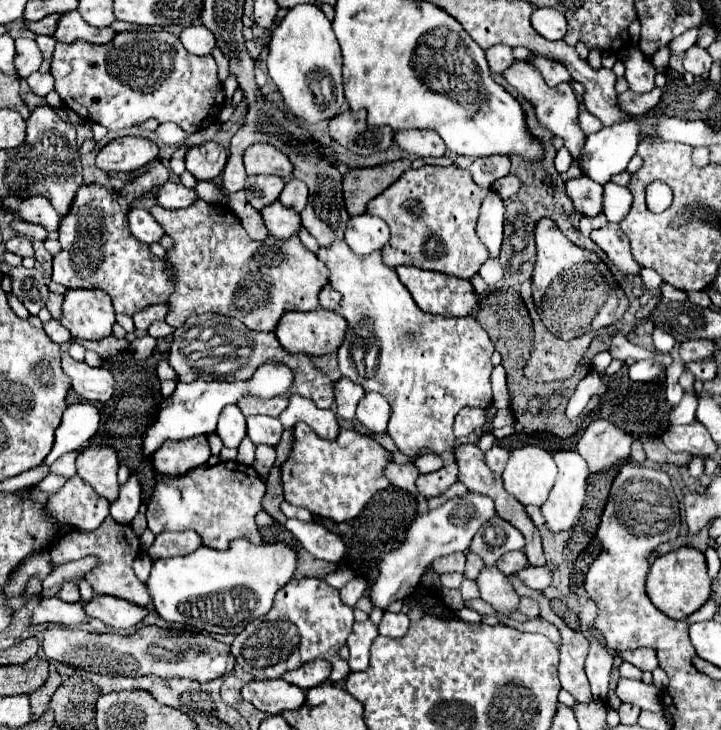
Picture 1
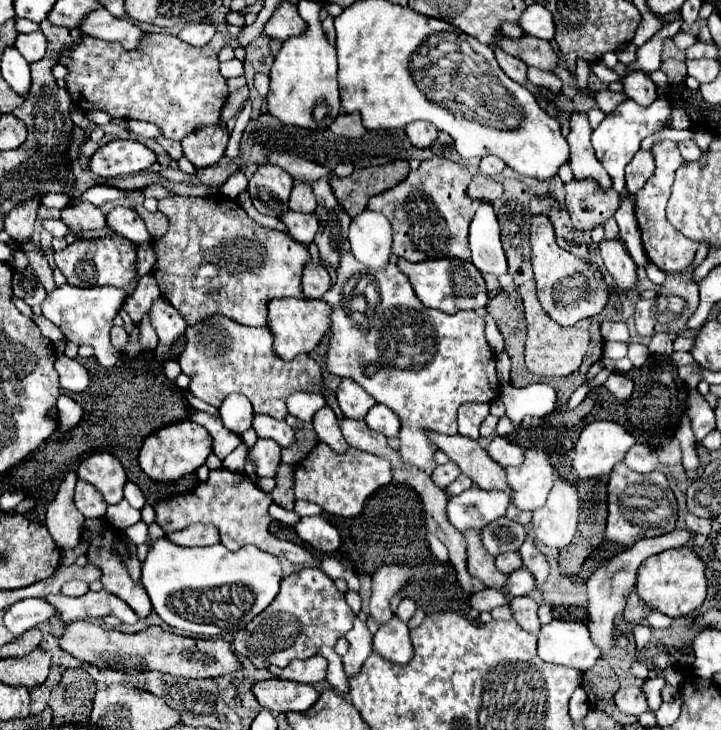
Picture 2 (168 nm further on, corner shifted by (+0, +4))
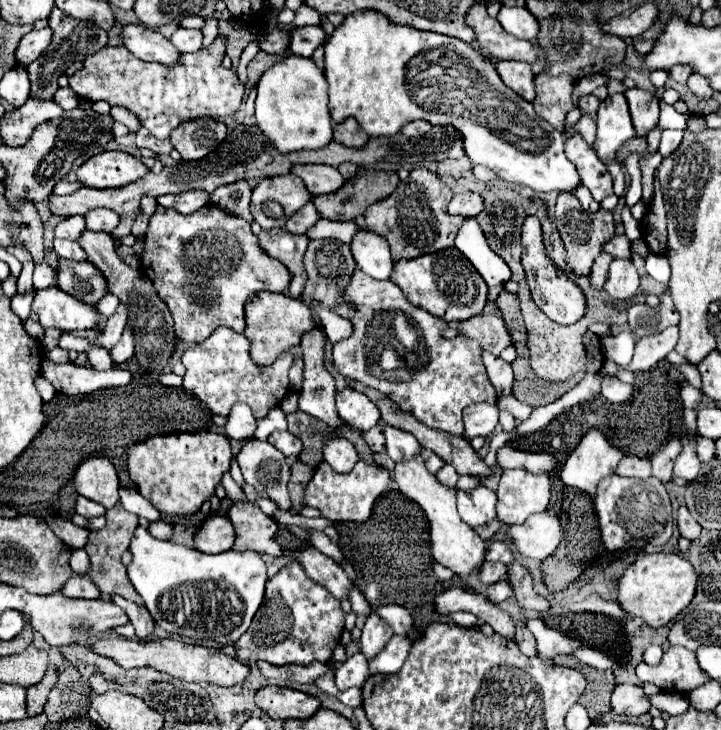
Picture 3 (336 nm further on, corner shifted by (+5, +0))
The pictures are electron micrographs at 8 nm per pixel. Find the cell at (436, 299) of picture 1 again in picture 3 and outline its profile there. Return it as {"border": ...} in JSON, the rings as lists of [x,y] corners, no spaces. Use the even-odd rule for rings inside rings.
{"border":[[[456,248],[426,254],[414,260],[398,260],[394,262],[394,272],[390,280],[402,288],[404,296],[414,306],[420,306],[426,312],[440,316],[448,322],[468,320],[480,314],[486,306],[486,294],[488,294],[486,282],[476,272],[476,268],[468,260],[464,260],[464,254]]]}

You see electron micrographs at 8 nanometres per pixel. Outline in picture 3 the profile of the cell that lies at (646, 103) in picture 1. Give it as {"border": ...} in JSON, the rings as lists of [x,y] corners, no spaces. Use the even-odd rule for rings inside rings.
{"border":[[[586,94],[586,96],[580,96],[580,100],[578,100],[578,108],[584,112],[584,114],[590,114],[590,116],[594,116],[596,112],[598,112],[598,108],[600,108],[600,98],[596,98],[594,94]]]}

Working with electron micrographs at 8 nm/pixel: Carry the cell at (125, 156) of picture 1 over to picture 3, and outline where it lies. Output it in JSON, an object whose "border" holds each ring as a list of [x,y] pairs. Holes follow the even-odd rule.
{"border":[[[110,150],[100,152],[84,162],[76,170],[76,176],[80,182],[92,188],[118,188],[134,182],[146,172],[148,168],[136,156],[120,150]]]}

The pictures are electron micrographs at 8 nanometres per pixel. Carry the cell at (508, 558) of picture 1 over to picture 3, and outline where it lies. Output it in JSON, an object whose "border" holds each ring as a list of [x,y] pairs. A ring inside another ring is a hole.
{"border":[[[484,562],[480,566],[480,580],[484,584],[496,584],[500,580],[504,580],[508,576],[508,566],[500,564],[500,562]]]}

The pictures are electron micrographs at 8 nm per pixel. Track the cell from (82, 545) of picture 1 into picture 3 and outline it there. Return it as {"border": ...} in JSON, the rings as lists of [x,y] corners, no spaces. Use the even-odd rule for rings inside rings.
{"border":[[[112,596],[112,602],[118,604],[118,606],[126,612],[126,616],[130,618],[130,624],[134,626],[138,638],[146,638],[146,636],[152,634],[152,630],[154,630],[154,620],[152,620],[152,616],[148,616],[146,606],[138,606],[138,604],[134,604],[134,602],[128,602],[128,600],[122,598],[122,596]]]}

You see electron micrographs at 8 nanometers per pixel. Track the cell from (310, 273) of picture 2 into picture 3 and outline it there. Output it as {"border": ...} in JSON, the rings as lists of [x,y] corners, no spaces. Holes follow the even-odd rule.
{"border":[[[252,222],[252,232],[260,238],[260,246],[276,260],[280,260],[292,274],[290,296],[302,298],[302,290],[306,284],[306,268],[304,268],[304,252],[308,248],[308,236],[292,236],[292,232],[284,228],[264,230],[260,224]]]}

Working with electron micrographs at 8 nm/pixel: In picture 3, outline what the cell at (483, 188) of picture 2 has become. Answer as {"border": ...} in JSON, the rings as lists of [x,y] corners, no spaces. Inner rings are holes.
{"border":[[[458,192],[450,206],[448,206],[448,212],[450,214],[458,214],[458,216],[464,216],[464,218],[472,218],[472,216],[478,216],[484,208],[484,198],[476,192]]]}

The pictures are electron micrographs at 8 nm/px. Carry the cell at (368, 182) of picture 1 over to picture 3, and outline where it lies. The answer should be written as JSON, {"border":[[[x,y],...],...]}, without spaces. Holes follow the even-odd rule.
{"border":[[[394,172],[358,174],[346,180],[344,186],[332,194],[322,194],[314,198],[314,206],[322,218],[328,220],[356,220],[364,210],[394,192],[400,178]]]}

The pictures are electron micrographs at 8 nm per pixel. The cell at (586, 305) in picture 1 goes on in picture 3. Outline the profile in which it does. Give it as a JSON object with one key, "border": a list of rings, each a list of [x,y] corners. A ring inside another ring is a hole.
{"border":[[[528,216],[524,226],[522,226],[522,266],[526,272],[526,280],[532,292],[532,300],[536,306],[556,324],[574,324],[586,314],[586,296],[582,288],[572,282],[554,262],[546,256],[546,248],[542,242],[542,230],[540,230],[540,220],[536,216]]]}

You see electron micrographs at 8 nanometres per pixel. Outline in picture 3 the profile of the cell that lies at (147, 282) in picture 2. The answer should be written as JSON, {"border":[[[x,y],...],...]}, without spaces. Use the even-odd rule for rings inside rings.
{"border":[[[120,304],[118,310],[114,312],[114,316],[106,322],[106,328],[104,328],[102,336],[100,338],[84,338],[84,344],[90,346],[90,342],[94,342],[94,344],[100,344],[100,346],[106,346],[106,348],[116,346],[120,342],[120,338],[122,338],[126,320],[128,320],[128,306]]]}

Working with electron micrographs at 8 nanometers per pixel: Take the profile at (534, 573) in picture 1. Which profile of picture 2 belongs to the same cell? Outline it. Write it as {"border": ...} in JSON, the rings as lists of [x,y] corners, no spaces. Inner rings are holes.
{"border":[[[519,568],[515,572],[511,572],[507,576],[507,582],[505,582],[505,594],[509,594],[511,598],[517,598],[517,596],[525,596],[527,592],[535,590],[535,584],[533,584],[533,576],[529,576],[529,572],[525,572],[525,568]]]}

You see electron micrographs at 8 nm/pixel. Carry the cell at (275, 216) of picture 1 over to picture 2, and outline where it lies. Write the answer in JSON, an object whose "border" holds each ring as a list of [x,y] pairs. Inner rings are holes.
{"border":[[[287,212],[281,216],[281,222],[287,224],[289,236],[301,244],[313,242],[317,230],[319,230],[319,220],[315,214],[299,214],[299,212]]]}

